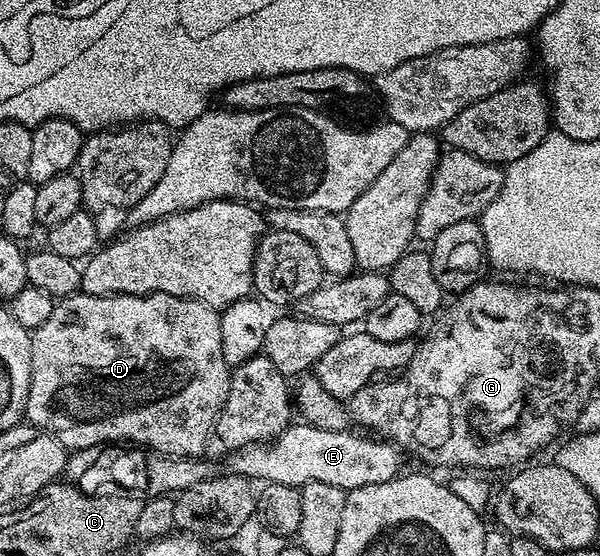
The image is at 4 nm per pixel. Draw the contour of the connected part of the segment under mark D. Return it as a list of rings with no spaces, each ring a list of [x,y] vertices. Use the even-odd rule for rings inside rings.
[[[80,291],[74,296],[62,297],[56,303],[48,320],[34,329],[31,341],[31,389],[27,399],[26,419],[45,432],[52,432],[68,450],[75,448],[94,449],[96,444],[130,442],[135,446],[148,444],[156,453],[168,456],[202,457],[207,448],[207,439],[212,439],[213,429],[233,392],[233,368],[228,355],[222,350],[222,322],[220,313],[210,304],[204,304],[190,296],[170,296],[154,292],[148,296],[94,296]]]

